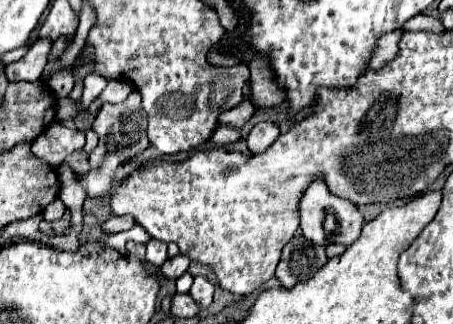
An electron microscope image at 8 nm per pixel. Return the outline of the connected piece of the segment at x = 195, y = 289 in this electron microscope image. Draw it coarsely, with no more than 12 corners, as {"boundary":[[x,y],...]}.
{"boundary":[[194,277],[190,295],[200,307],[208,307],[214,283]]}

